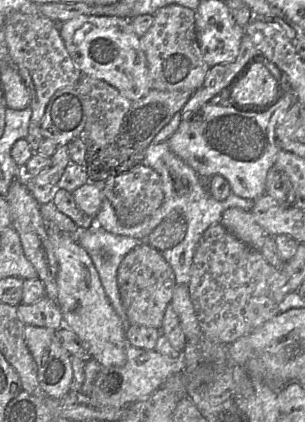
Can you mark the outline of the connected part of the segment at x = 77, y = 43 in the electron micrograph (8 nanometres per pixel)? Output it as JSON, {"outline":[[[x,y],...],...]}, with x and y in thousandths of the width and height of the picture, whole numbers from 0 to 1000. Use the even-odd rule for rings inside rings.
{"outline":[[[256,38],[187,57],[216,118],[269,178],[354,197],[436,242],[472,230],[495,204],[459,90],[423,47],[377,38]]]}

